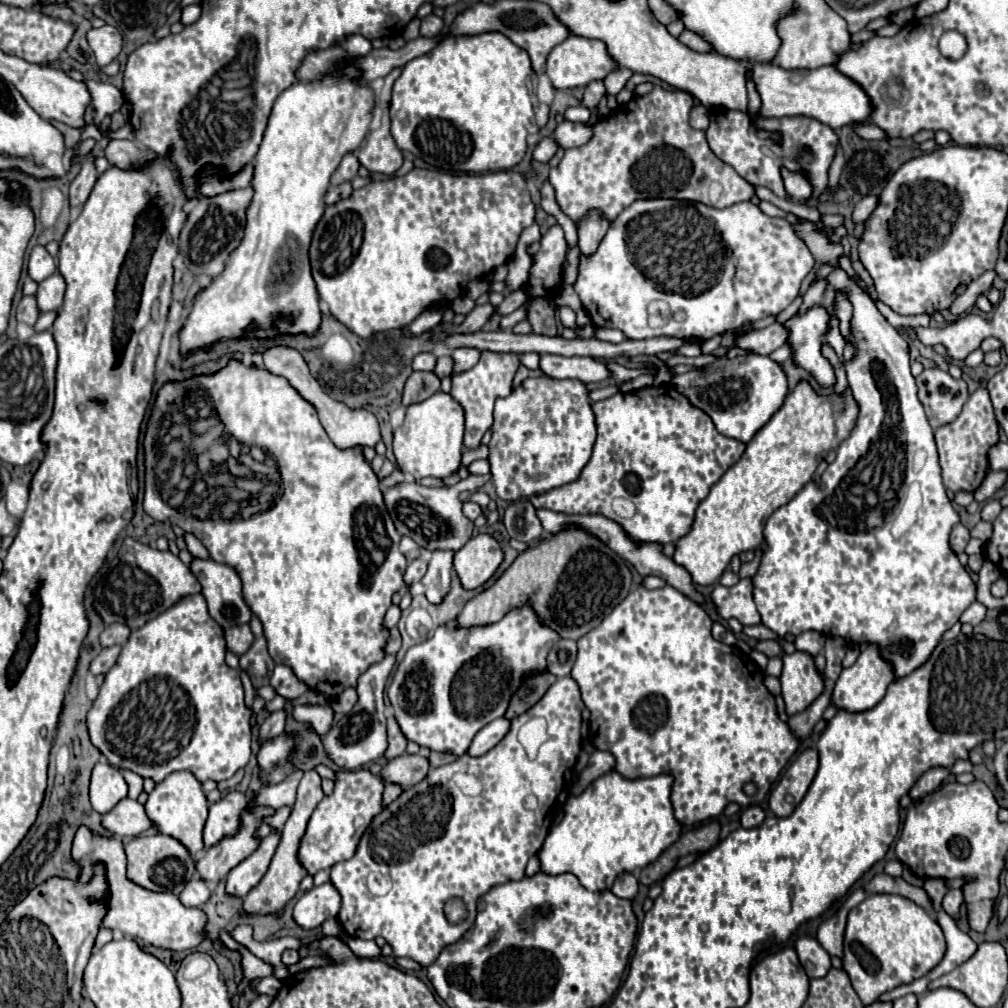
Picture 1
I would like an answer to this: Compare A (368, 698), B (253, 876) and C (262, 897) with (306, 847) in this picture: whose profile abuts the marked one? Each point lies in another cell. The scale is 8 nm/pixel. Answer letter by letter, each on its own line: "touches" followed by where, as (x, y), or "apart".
A: touches (350, 769)
B: apart
C: touches (303, 836)

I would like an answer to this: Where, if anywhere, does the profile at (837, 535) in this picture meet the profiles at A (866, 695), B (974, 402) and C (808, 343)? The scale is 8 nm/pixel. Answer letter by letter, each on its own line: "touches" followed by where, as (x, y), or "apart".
A: touches (884, 657)
B: touches (938, 463)
C: touches (828, 321)

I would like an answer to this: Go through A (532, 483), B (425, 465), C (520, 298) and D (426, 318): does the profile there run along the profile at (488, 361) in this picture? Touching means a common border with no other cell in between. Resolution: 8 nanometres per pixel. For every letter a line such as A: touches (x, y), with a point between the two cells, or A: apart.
A: touches (494, 406)
B: touches (463, 415)
C: apart
D: apart

